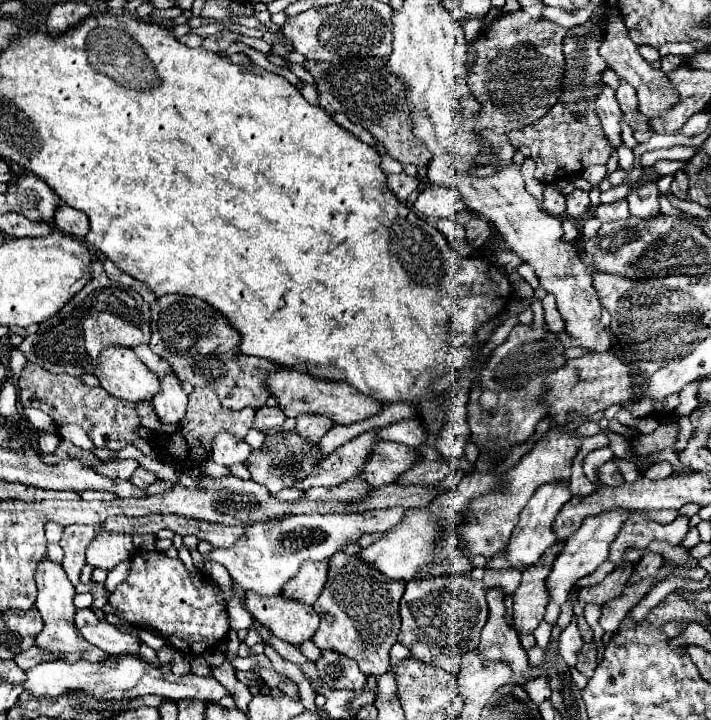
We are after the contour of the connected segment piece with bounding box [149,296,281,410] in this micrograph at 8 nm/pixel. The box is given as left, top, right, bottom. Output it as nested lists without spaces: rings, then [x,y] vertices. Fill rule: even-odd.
[[[165,296],[151,304],[151,314],[149,346],[155,354],[161,354],[161,358],[171,364],[181,382],[211,388],[219,396],[223,408],[241,410],[251,406],[257,410],[265,404],[269,398],[265,376],[281,366],[241,354],[237,350],[241,336],[207,302],[195,296],[179,296],[179,300],[177,296]]]

